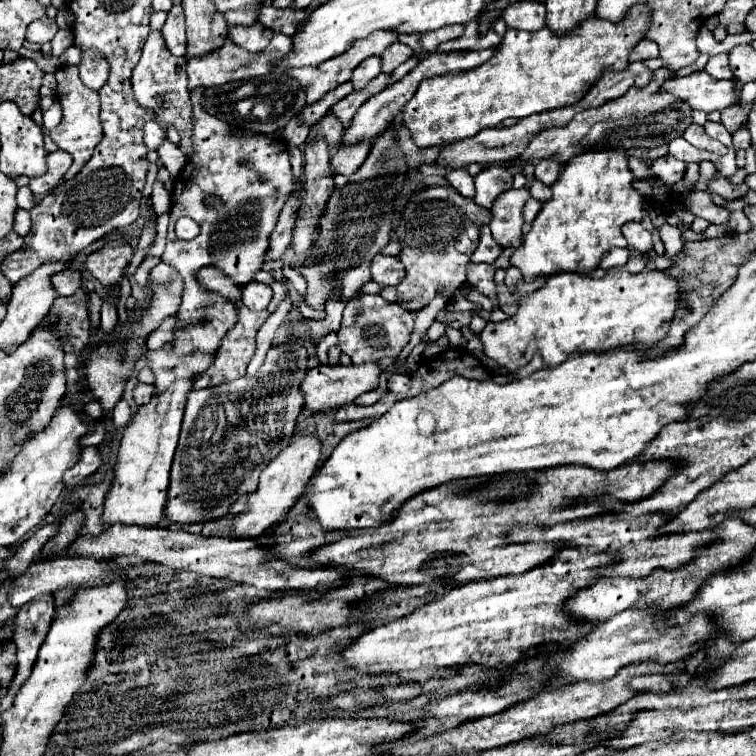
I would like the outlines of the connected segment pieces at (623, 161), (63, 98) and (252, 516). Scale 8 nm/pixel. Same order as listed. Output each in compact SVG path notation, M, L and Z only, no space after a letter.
M622 147L616 149L596 149L586 151L584 155L572 157L564 169L560 171L558 181L550 187L552 197L542 203L540 213L532 221L530 233L524 237L524 243L520 249L514 251L510 257L510 263L516 265L524 279L534 279L540 275L554 275L560 271L568 273L588 273L598 267L604 251L610 247L628 247L620 227L628 221L640 221L642 219L642 203L644 197L640 191L632 187L632 171L628 167L628 151Z
M62 65L56 73L56 97L62 105L62 121L56 129L50 131L50 139L58 145L58 149L62 151L68 151L72 155L72 167L68 169L68 173L64 175L64 181L72 179L84 165L86 161L92 157L94 153L94 147L100 143L102 139L102 125L100 125L100 99L98 99L98 93L88 89L80 77L78 77L78 67L76 65Z
M316 437L292 439L290 445L286 449L282 449L280 455L264 467L258 489L254 493L248 493L252 497L248 497L246 509L232 517L232 527L234 527L232 535L254 539L254 537L262 535L268 527L282 521L282 517L292 509L292 505L304 493L308 481L312 479L312 475L318 467L318 461L320 461L320 441Z

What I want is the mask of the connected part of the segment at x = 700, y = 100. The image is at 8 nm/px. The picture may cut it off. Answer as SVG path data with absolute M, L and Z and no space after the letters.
M706 71L690 73L686 77L670 77L660 87L660 93L670 93L686 101L692 109L698 109L704 113L710 113L716 109L722 111L738 103L732 81L718 81Z

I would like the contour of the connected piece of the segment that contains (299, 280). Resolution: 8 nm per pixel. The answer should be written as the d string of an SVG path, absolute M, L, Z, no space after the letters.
M284 264L282 267L283 275L285 278L287 278L295 289L298 291L298 293L304 297L306 289L307 289L307 283L306 280L300 275L300 273L295 272L289 265Z

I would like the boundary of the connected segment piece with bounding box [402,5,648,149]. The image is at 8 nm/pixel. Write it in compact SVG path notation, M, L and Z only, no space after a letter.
M644 5L632 7L624 23L610 23L600 21L598 17L590 17L588 21L584 21L584 27L562 37L556 37L552 31L548 31L548 27L542 27L540 31L534 33L508 29L494 57L482 63L480 67L462 73L448 73L424 79L416 95L404 105L402 121L412 131L412 141L418 147L426 149L426 147L444 147L468 139L486 127L498 127L508 117L522 119L534 113L574 105L588 93L588 89L596 83L596 79L604 71L622 71L628 65L628 55L632 47L642 39L646 29L648 29L648 7Z

